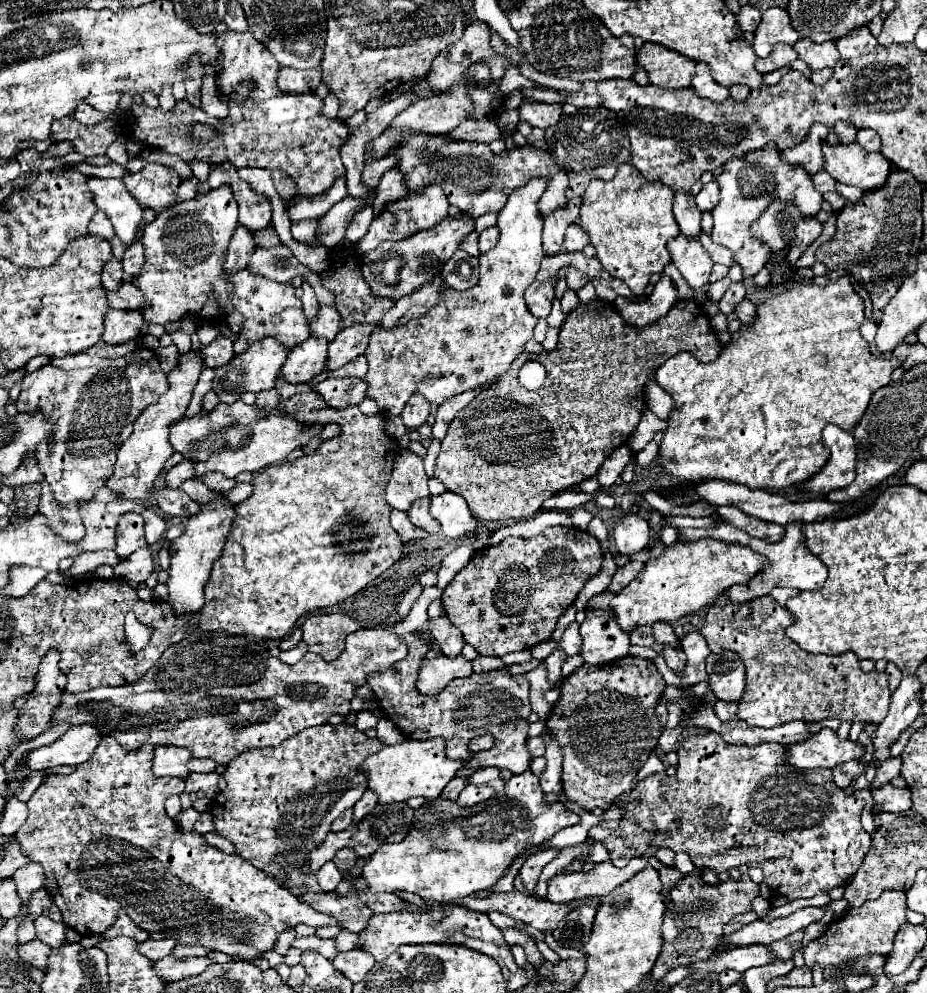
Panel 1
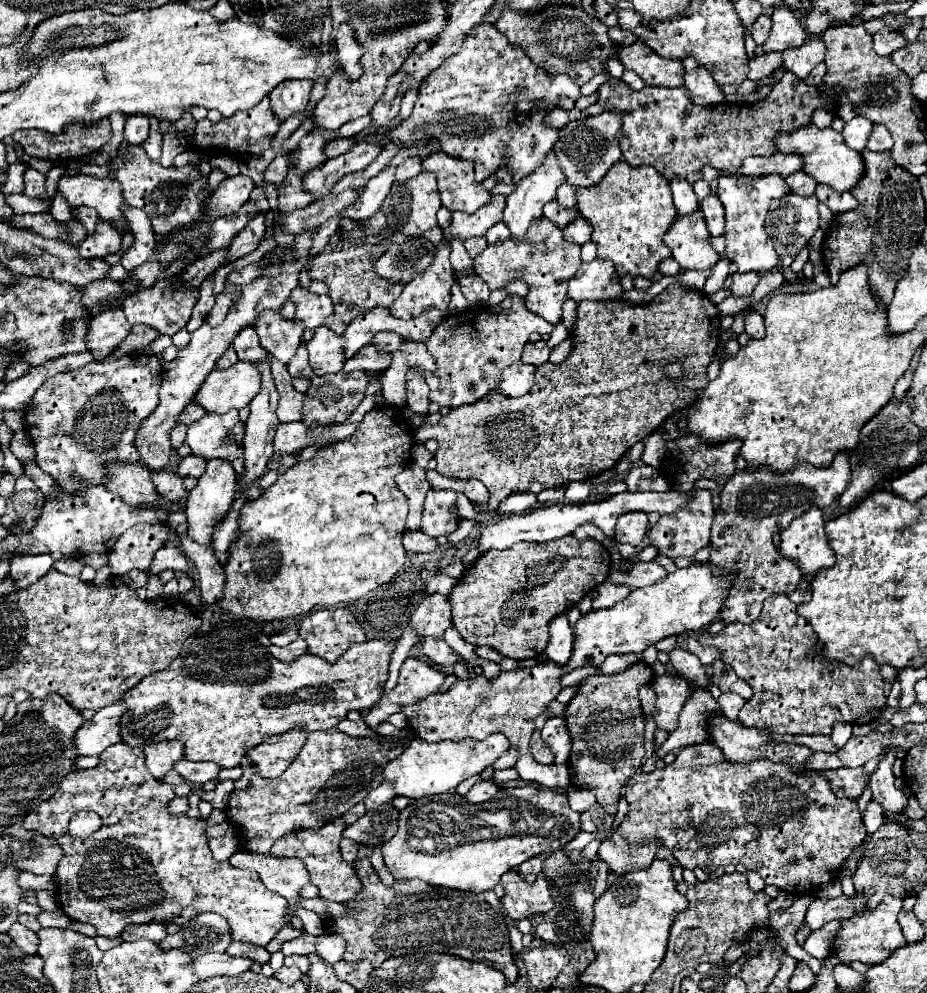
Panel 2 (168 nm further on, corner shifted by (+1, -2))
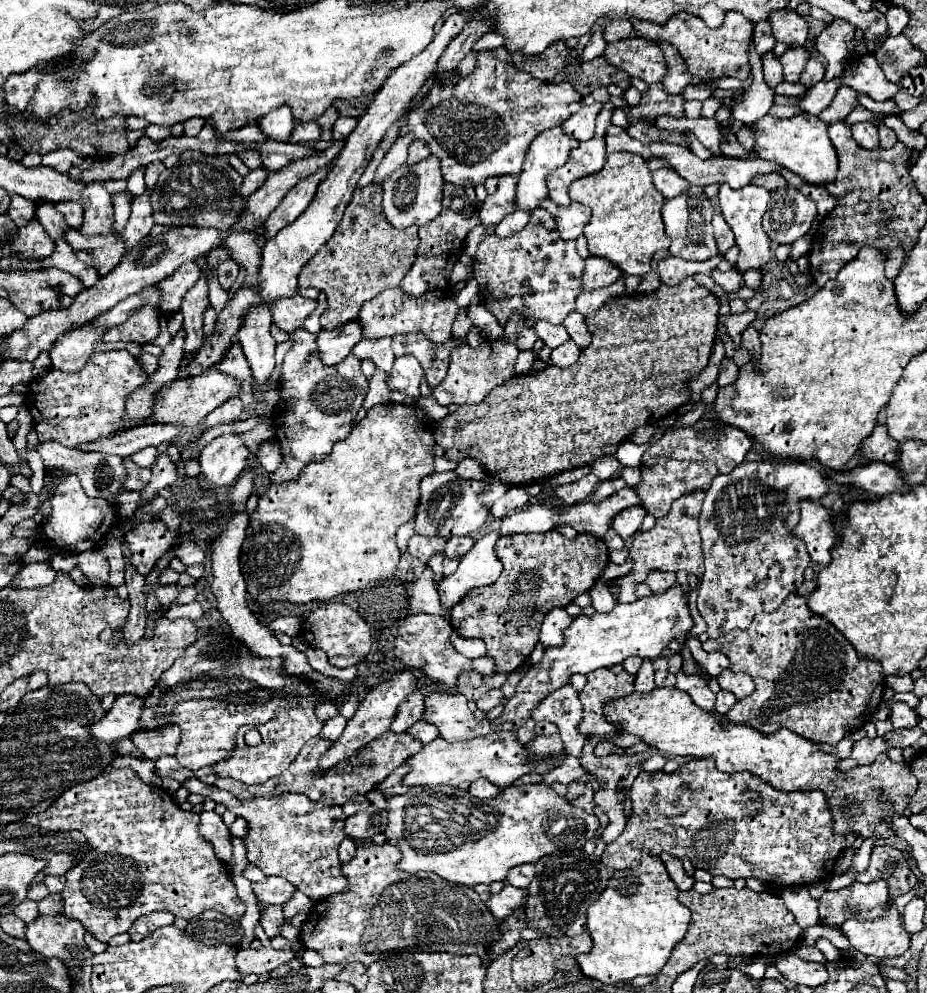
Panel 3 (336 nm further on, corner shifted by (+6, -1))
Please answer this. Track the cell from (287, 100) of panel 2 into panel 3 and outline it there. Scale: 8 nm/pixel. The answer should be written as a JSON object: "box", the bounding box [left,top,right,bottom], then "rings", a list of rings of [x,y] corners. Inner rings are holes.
{"box":[259,107,295,143],"rings":[[[279,107],[277,111],[271,111],[265,119],[259,121],[259,129],[267,139],[287,143],[295,125],[293,125],[293,115],[289,107]]]}

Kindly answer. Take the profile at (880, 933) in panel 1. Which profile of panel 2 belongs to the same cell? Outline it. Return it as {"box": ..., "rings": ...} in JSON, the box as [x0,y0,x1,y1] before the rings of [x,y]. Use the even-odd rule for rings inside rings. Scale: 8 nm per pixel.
{"box":[832,896,906,964],"rings":[[[886,896],[876,910],[862,910],[856,912],[852,918],[844,920],[840,932],[834,938],[834,948],[832,948],[832,958],[848,964],[854,960],[860,960],[864,964],[874,964],[878,960],[884,960],[890,952],[894,952],[894,948],[900,948],[902,944],[906,944],[902,930],[898,926],[898,912],[902,908],[902,900],[894,898],[894,896]]]}

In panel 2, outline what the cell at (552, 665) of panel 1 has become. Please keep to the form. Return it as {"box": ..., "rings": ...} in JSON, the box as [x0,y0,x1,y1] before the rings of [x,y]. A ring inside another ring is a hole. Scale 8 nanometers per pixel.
{"box":[544,614,572,666],"rings":[[[566,614],[556,616],[550,624],[550,642],[544,654],[558,666],[566,666],[572,656],[572,630],[568,626]]]}

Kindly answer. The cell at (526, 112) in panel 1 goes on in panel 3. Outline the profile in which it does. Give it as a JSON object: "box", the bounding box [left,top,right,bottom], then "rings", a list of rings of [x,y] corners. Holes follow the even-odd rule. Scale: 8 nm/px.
{"box":[561,103,603,141],"rings":[[[593,103],[587,107],[581,107],[575,115],[571,115],[571,119],[567,119],[561,129],[569,135],[573,135],[577,141],[587,141],[593,137],[595,133],[595,119],[601,111],[603,103]]]}

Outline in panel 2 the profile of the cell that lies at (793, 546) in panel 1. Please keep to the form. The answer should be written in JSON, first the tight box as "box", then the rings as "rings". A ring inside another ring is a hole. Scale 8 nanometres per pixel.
{"box":[778,506,834,582],"rings":[[[812,506],[780,532],[778,552],[800,568],[806,582],[812,582],[820,568],[834,564],[834,552],[828,546],[824,518],[818,506]]]}

